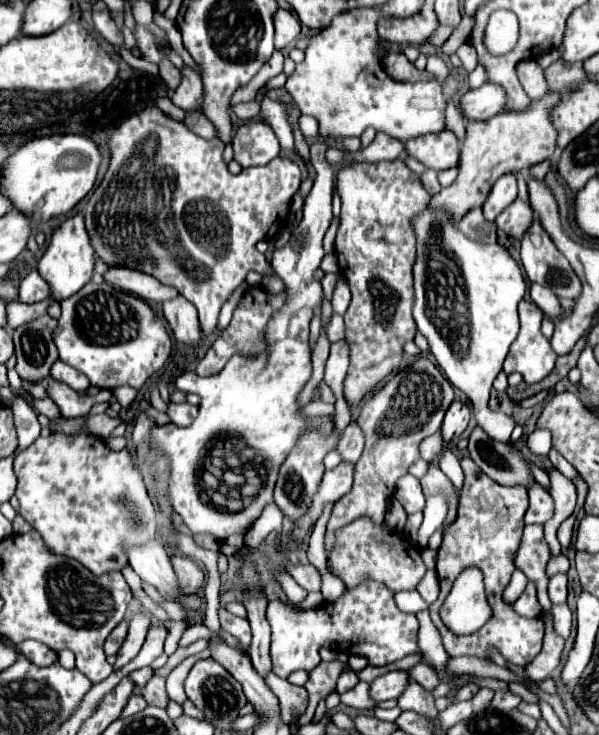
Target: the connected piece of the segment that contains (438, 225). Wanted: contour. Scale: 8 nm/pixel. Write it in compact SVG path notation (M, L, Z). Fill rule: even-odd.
M425 207L413 217L411 225L417 237L417 259L413 265L413 277L415 277L413 317L417 323L417 329L429 341L429 349L437 359L439 369L449 379L449 383L461 389L471 399L475 409L473 413L479 427L497 441L509 441L515 421L501 411L489 411L487 401L489 401L491 385L499 375L503 361L509 353L509 347L519 333L517 305L527 293L527 281L523 277L523 271L503 245L499 243L485 245L463 235L457 223L453 221L453 215L447 209Z

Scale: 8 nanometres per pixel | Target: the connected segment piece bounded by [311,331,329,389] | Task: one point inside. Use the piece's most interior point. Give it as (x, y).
(319, 356)

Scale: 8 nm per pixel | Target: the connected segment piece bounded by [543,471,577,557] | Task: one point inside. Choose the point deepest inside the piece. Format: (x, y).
(562, 490)

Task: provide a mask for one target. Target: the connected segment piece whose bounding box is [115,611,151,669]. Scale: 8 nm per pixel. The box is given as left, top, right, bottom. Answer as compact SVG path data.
M143 611L139 613L133 613L131 615L131 621L129 621L129 633L125 637L125 643L121 645L119 653L117 653L117 663L115 663L115 669L127 665L141 649L143 641L145 641L145 635L151 627L151 617Z

